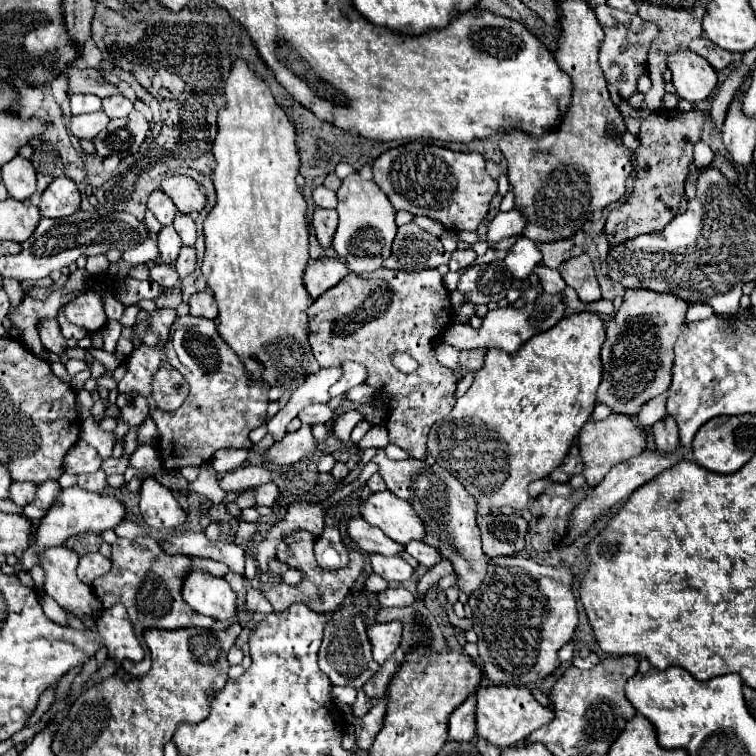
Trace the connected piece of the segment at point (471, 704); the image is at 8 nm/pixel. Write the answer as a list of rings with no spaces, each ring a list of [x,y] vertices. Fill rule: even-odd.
[[[471,693],[449,719],[449,739],[471,741],[475,737],[475,693]]]

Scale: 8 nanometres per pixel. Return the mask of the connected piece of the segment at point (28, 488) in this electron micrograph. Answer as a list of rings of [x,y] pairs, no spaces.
[[[25,481],[25,483],[13,483],[11,485],[11,501],[17,503],[17,505],[27,505],[35,499],[35,493],[37,493],[37,485],[31,483],[31,481]]]

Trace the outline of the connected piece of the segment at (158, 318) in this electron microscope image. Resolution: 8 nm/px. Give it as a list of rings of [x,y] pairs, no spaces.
[[[157,309],[151,317],[149,333],[145,335],[143,343],[151,347],[163,347],[169,341],[169,329],[175,323],[177,313],[175,309]]]

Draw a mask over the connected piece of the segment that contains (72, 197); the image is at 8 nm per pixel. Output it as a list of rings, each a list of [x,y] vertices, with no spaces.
[[[57,177],[41,195],[41,215],[43,217],[51,217],[51,219],[59,219],[59,217],[67,217],[71,213],[75,213],[79,209],[81,197],[77,191],[77,185],[67,179],[67,177]]]

